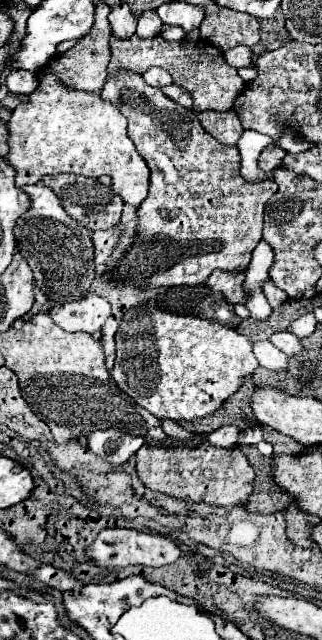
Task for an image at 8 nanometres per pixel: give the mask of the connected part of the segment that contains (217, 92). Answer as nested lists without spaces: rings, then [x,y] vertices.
[[[111,36],[109,76],[115,74],[115,70],[119,70],[119,68],[127,68],[137,74],[143,74],[151,66],[159,66],[159,68],[167,70],[173,76],[173,82],[191,94],[193,112],[195,110],[199,110],[199,112],[231,110],[235,104],[235,98],[245,88],[245,82],[237,76],[237,70],[225,62],[223,52],[203,40],[199,40],[199,42],[167,42],[161,36],[147,38],[147,40],[143,40],[139,36],[133,36],[129,40]]]

